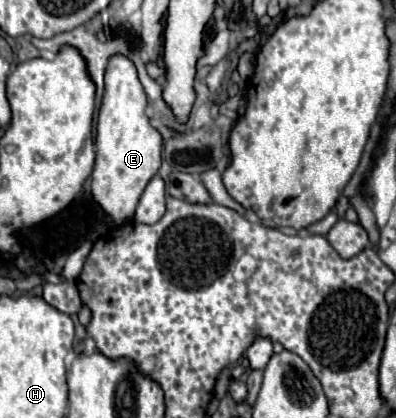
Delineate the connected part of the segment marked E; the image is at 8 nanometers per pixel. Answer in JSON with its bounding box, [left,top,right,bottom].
[91,56,163,228]

